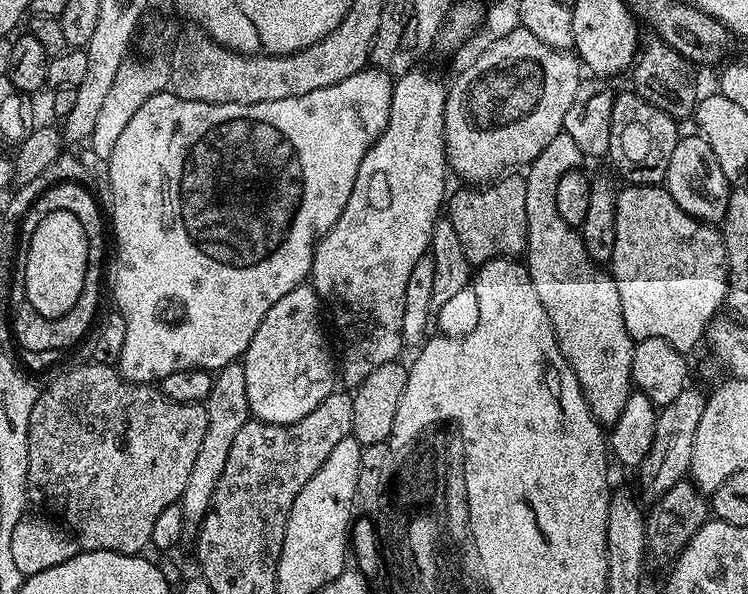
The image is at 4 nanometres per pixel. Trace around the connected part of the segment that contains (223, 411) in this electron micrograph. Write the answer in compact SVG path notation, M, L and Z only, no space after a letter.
M243 363L227 364L213 375L210 394L203 406L206 410L206 435L202 437L202 446L198 446L194 466L190 469L190 479L186 482L186 490L182 490L178 501L184 515L184 523L188 526L199 526L203 522L206 510L214 498L218 478L222 478L222 470L226 467L226 457L230 454L234 437L250 419L250 402L246 396L246 370Z

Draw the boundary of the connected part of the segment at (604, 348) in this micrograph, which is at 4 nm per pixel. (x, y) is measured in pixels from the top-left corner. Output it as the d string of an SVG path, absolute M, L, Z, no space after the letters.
M563 130L542 149L542 154L527 165L524 181L526 182L526 238L528 251L526 267L530 274L530 282L534 282L534 290L538 290L538 299L546 306L546 314L554 326L554 334L570 370L578 378L582 386L582 394L590 406L596 421L602 426L611 426L618 422L618 414L622 414L622 406L626 406L626 398L632 395L632 349L634 341L626 330L626 322L622 318L622 298L618 298L618 286L614 282L611 271L595 264L586 254L586 246L582 242L579 231L571 228L558 214L558 181L568 172L577 171L585 159L582 150L578 150L574 138Z

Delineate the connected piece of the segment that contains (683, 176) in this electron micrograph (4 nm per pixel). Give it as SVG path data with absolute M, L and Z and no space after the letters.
M700 134L683 135L670 158L664 186L686 214L704 223L718 224L724 219L732 186L712 154L712 148Z

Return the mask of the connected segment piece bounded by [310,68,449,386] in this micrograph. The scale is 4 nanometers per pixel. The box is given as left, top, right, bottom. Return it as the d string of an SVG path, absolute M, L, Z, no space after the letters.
M416 68L413 72L404 72L399 77L395 77L392 86L392 101L390 102L390 118L382 130L382 134L372 145L362 158L362 166L358 166L358 178L354 178L354 190L350 190L350 199L346 201L346 206L342 214L338 214L338 222L326 233L316 244L316 253L312 259L312 271L310 273L310 283L312 289L320 295L323 307L332 311L332 320L336 323L336 332L340 335L340 348L338 344L338 376L344 380L348 386L361 384L366 378L366 374L378 370L378 366L386 366L386 362L397 359L404 348L402 342L402 310L406 302L406 281L410 278L410 273L414 271L414 266L418 258L422 258L429 251L432 242L432 231L436 221L441 219L442 209L446 204L446 191L444 192L444 172L449 171L448 155L444 149L444 111L446 110L446 98L448 90L445 81L440 81L438 77L431 76L428 72Z

